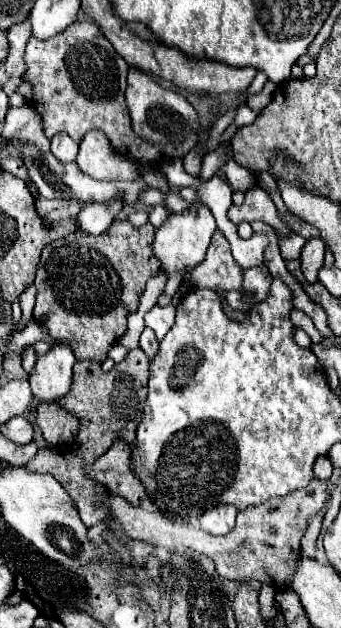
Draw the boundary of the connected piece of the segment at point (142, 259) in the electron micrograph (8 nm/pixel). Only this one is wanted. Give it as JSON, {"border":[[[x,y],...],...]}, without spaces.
{"border":[[[115,220],[113,226],[99,236],[77,230],[65,238],[47,244],[43,248],[35,276],[37,296],[33,318],[47,328],[47,334],[53,340],[69,342],[75,350],[77,360],[93,360],[99,364],[105,362],[113,342],[117,342],[119,336],[123,336],[123,332],[127,330],[127,316],[137,310],[139,296],[145,290],[145,282],[161,268],[159,260],[153,256],[153,240],[155,228],[149,222],[141,228],[133,228],[129,220]]]}

